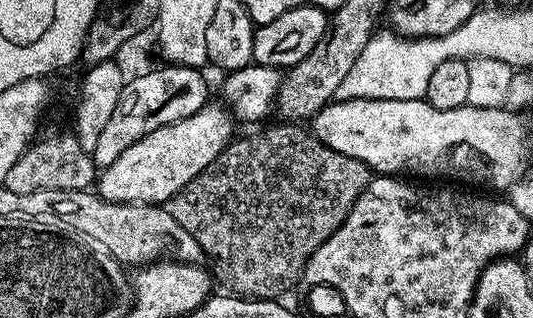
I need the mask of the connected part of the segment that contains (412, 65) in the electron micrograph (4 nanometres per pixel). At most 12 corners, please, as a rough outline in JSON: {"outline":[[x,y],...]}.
{"outline":[[372,35],[344,98],[424,98],[434,37]]}

